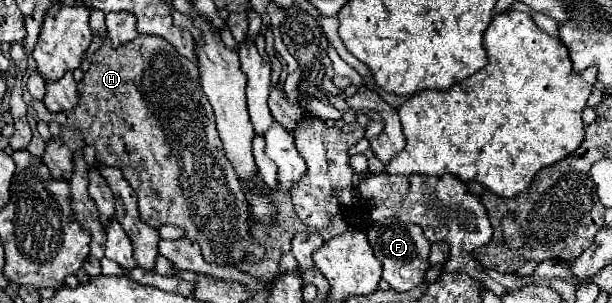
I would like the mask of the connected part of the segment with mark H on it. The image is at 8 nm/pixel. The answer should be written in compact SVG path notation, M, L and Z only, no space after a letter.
M137 35L119 49L115 49L107 37L91 55L91 67L77 83L77 93L79 103L71 111L51 113L35 99L33 109L45 123L57 121L59 125L79 129L85 145L95 147L97 161L123 171L123 177L137 193L141 219L147 225L161 227L171 223L183 227L187 231L185 237L199 243L203 259L211 265L235 265L241 261L259 261L263 257L263 247L251 239L245 193L233 165L225 157L213 109L199 85L199 69L193 61L179 55L171 43L155 35Z

